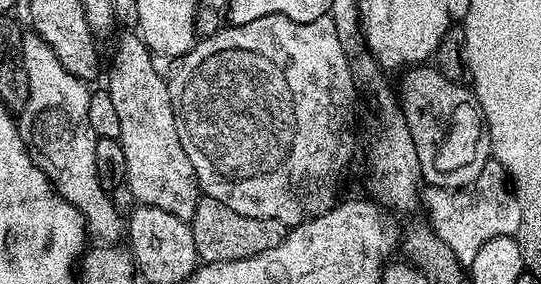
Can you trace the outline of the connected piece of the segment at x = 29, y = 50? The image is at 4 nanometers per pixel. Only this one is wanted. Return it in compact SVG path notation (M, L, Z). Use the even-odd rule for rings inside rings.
M33 30L22 34L22 65L28 86L26 104L17 117L22 141L37 163L46 167L46 177L54 189L82 215L89 235L99 236L102 242L121 241L124 216L113 208L111 197L96 174L98 137L88 122L91 89L87 81L73 76L60 62L52 46Z

